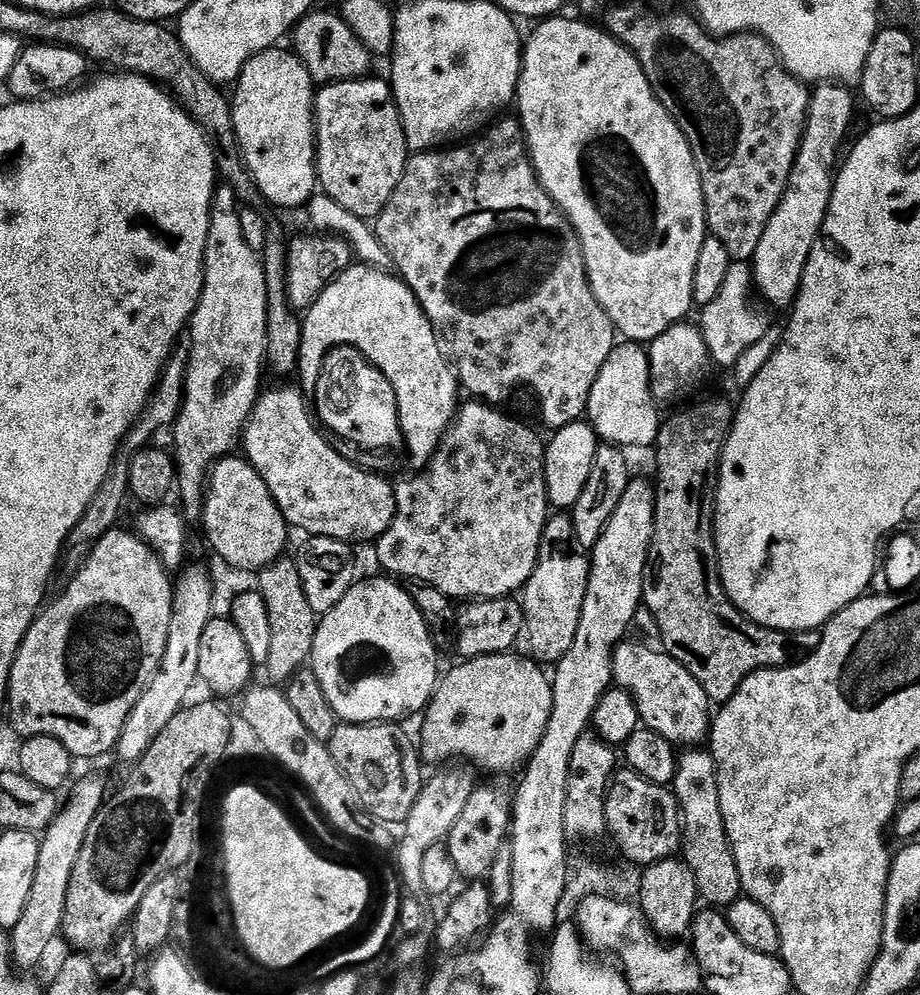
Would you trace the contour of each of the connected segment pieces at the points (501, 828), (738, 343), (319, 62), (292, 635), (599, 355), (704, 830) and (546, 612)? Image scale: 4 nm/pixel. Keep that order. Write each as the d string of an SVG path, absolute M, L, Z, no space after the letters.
M507 779L493 780L496 780L493 784L481 783L473 790L446 841L450 858L454 858L457 877L464 879L465 876L465 881L468 882L480 882L489 875L491 867L501 859L500 851L503 848L505 851L510 836L514 788L511 783L508 785L504 781Z
M734 262L730 270L726 270L726 278L722 282L722 290L718 290L718 298L714 302L703 305L704 312L698 319L700 333L704 335L709 361L724 370L730 370L738 362L743 351L754 346L770 330L765 309L754 299L754 281L752 269L747 263Z
M319 10L309 12L296 23L290 36L293 44L291 47L296 56L306 66L313 82L320 86L367 77L368 67L374 63L372 53L358 38L358 34L350 30L343 16L332 12L319 12Z
M295 559L275 560L259 569L258 576L258 590L270 614L270 654L262 668L263 671L268 671L268 676L272 679L269 681L273 685L284 686L312 659L318 613L310 610L310 602L306 602L306 590L302 590L302 578L298 574Z
M497 119L487 131L477 135L471 142L448 146L443 150L429 150L409 155L406 170L390 202L386 202L386 206L374 221L374 231L386 250L391 267L416 295L416 301L428 315L428 321L436 329L439 339L446 345L446 352L458 377L459 387L464 387L469 392L469 397L493 406L503 405L503 400L510 399L512 388L532 388L545 426L548 430L555 430L585 419L590 390L606 358L618 343L618 333L606 310L594 298L576 232L568 223L567 217L558 211L547 190L541 188L539 180L536 179L536 169L532 167L524 139L524 129L521 128L519 119L504 119Z
M688 750L676 762L676 777L671 789L676 793L676 805L680 807L682 821L682 859L694 870L694 882L700 892L700 900L716 910L727 909L729 904L741 899L742 878L734 862L732 847L722 822L722 810L718 802L718 778L716 763L711 751Z
M553 515L544 527L540 539L540 553L534 566L534 574L530 574L522 589L524 632L526 640L528 636L529 646L532 647L530 656L544 666L559 664L566 650L574 646L574 638L578 634L578 622L582 618L582 606L586 598L590 560L583 551L574 547L575 544L576 535L572 529L571 515Z

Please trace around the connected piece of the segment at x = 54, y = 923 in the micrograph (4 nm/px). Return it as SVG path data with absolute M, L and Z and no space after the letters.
M84 776L80 781L78 780L71 785L73 788L68 801L65 804L63 801L52 823L39 837L38 870L34 870L34 886L30 886L30 898L26 898L26 910L22 910L22 918L18 918L18 926L10 930L12 963L24 974L31 973L28 972L31 968L36 968L43 962L52 939L61 935L64 922L64 895L68 892L74 862L78 862L78 854L82 854L86 834L94 818L106 803L102 777Z

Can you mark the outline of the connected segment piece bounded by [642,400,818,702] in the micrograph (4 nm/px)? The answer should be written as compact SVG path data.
M704 400L701 404L696 404L693 408L688 408L685 412L680 412L677 416L672 416L663 421L660 425L660 433L656 436L654 453L656 452L656 521L654 522L654 534L648 547L648 571L644 574L644 598L643 607L648 608L650 615L656 619L656 628L660 631L660 640L664 643L663 651L667 655L675 658L690 674L700 683L702 690L706 690L709 701L723 702L738 690L740 683L749 676L751 672L759 672L762 668L782 668L793 658L801 655L800 648L811 650L816 647L818 640L812 634L800 634L795 638L790 632L775 632L772 628L763 628L739 612L739 610L728 601L728 596L724 593L724 586L720 583L720 570L718 567L718 557L716 555L716 533L714 531L714 509L716 507L716 481L720 478L720 452L724 449L724 439L728 436L732 428L732 417L734 415L733 405L728 405L724 400Z

